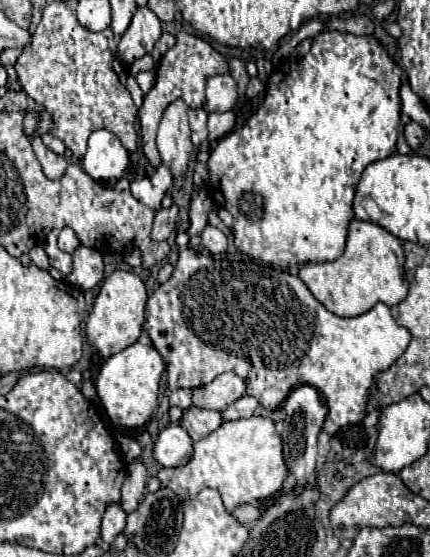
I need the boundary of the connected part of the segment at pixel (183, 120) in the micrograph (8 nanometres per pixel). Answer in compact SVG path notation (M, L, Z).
M175 99L167 105L163 119L157 131L157 147L163 163L171 169L175 187L181 187L183 173L189 165L189 155L193 151L191 131L187 123L187 103L183 99Z

